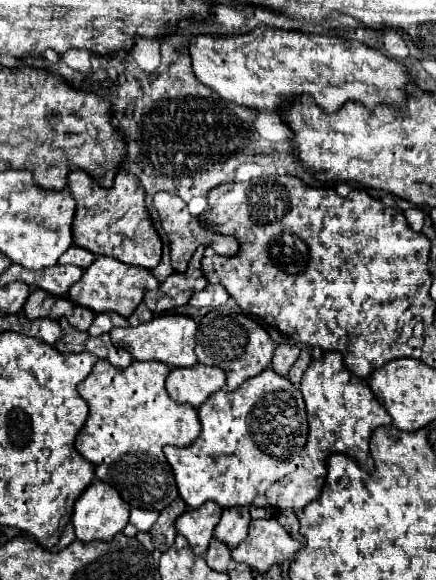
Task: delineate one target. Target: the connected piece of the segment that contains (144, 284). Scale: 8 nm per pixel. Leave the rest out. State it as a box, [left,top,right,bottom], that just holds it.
[68,257,159,317]

